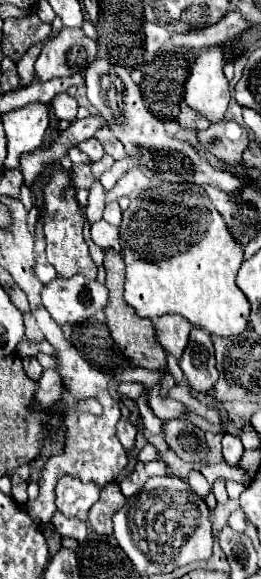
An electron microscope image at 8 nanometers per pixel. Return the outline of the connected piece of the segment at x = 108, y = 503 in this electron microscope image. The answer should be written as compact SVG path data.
M117 482L107 484L100 492L99 499L89 510L88 522L94 532L109 536L113 532L112 516L125 504L125 496Z

